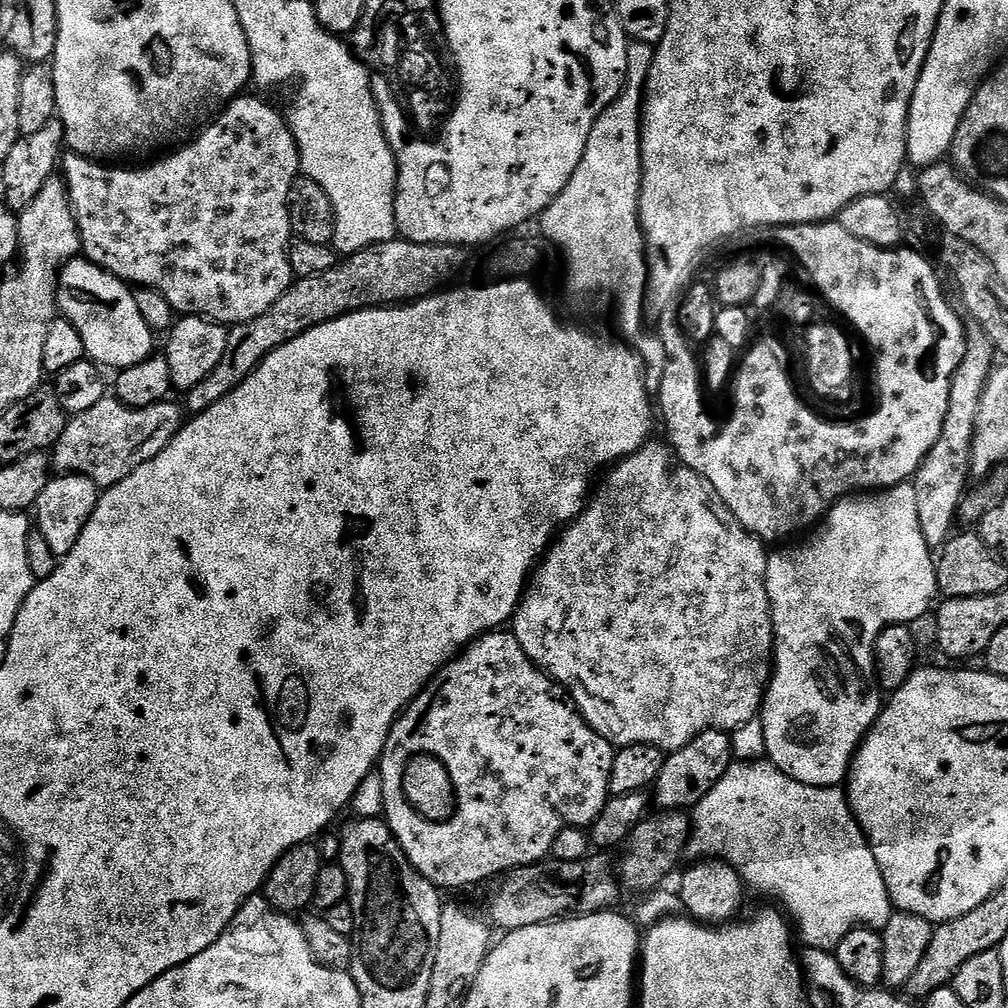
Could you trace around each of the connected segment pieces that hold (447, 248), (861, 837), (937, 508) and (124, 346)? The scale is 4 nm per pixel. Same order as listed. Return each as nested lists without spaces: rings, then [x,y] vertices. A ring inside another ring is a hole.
[[[397,238],[364,248],[361,252],[351,253],[347,258],[341,259],[335,264],[326,274],[297,279],[286,290],[286,294],[282,294],[282,298],[278,298],[278,302],[274,302],[274,306],[270,306],[270,310],[266,310],[266,314],[262,314],[250,322],[235,325],[229,331],[226,354],[222,354],[222,362],[218,362],[218,366],[214,366],[211,374],[198,387],[191,388],[186,394],[189,408],[187,411],[192,414],[205,412],[210,410],[210,406],[214,406],[214,402],[222,402],[222,398],[226,398],[226,394],[233,392],[270,353],[278,350],[286,342],[298,338],[303,332],[314,326],[322,326],[326,322],[336,320],[351,312],[361,312],[364,308],[386,308],[397,304],[410,304],[413,300],[422,299],[423,296],[433,295],[437,289],[449,283],[447,280],[451,276],[458,275],[467,266],[468,252],[467,247],[458,244],[419,244],[413,240]]]
[[[767,759],[734,762],[726,770],[726,774],[722,774],[718,786],[714,786],[714,790],[710,790],[710,794],[706,794],[706,798],[702,798],[702,802],[696,805],[690,819],[692,830],[688,838],[687,855],[692,856],[692,858],[724,860],[730,866],[734,866],[734,870],[738,870],[738,874],[744,879],[745,885],[751,891],[753,888],[756,892],[765,892],[768,896],[777,896],[781,900],[779,903],[786,909],[787,915],[791,917],[794,924],[794,919],[796,919],[797,925],[795,924],[795,927],[798,929],[799,939],[801,936],[807,947],[834,950],[838,946],[838,942],[842,942],[842,938],[846,938],[846,934],[850,934],[850,930],[861,926],[882,930],[890,922],[894,905],[892,899],[888,896],[886,882],[882,878],[882,870],[874,858],[871,846],[868,844],[868,837],[864,835],[864,831],[860,829],[860,823],[852,813],[847,795],[839,787],[815,788],[814,786],[806,786],[802,782],[794,782],[794,778],[782,774],[782,770],[775,768]]]
[[[975,322],[969,323],[964,337],[964,357],[962,362],[958,362],[958,370],[950,386],[950,402],[942,422],[942,434],[938,434],[938,442],[934,442],[930,454],[920,463],[920,469],[914,477],[918,494],[918,526],[922,526],[922,534],[933,550],[943,549],[954,535],[952,527],[958,524],[960,501],[966,495],[972,471],[972,443],[978,408],[997,360],[998,353],[982,326]]]
[[[73,258],[61,268],[56,302],[59,315],[82,334],[87,359],[101,367],[108,370],[129,368],[153,355],[156,336],[139,313],[131,285],[87,258]]]

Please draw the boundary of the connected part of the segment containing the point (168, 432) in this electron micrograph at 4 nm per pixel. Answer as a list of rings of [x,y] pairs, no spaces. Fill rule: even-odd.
[[[106,398],[82,414],[69,419],[62,438],[51,449],[53,469],[60,474],[85,476],[102,490],[112,488],[122,478],[134,474],[142,462],[157,459],[168,443],[180,433],[186,416],[173,402],[145,408],[131,408],[115,398]]]

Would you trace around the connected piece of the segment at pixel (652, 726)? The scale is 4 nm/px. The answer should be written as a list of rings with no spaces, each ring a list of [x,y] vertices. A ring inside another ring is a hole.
[[[649,442],[615,465],[599,481],[598,487],[585,503],[583,512],[552,541],[535,569],[524,599],[510,624],[510,631],[518,638],[522,650],[540,671],[547,672],[567,691],[580,715],[588,721],[588,725],[596,729],[597,736],[612,741],[616,746],[649,744],[664,749],[665,753],[684,748],[692,743],[695,736],[709,732],[711,728],[728,732],[761,715],[764,693],[768,691],[768,681],[772,679],[776,639],[772,625],[772,603],[766,594],[769,553],[764,552],[765,545],[757,536],[746,531],[738,518],[734,518],[726,502],[718,498],[714,486],[710,486],[706,478],[683,466],[672,468],[672,464],[674,465],[674,453],[667,443]]]

